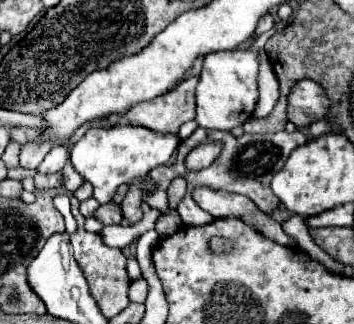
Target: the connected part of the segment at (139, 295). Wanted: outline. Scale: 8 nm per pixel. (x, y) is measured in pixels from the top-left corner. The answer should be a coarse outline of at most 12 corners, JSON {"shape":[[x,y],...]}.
{"shape":[[141,276],[129,286],[129,300],[143,304],[149,292]]}

